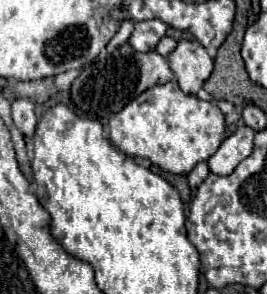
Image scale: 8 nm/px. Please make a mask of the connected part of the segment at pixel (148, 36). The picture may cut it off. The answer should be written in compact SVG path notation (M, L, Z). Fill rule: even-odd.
M162 20L136 22L136 28L134 28L132 36L130 36L130 44L138 52L150 52L166 36L166 30L168 30L168 26Z

